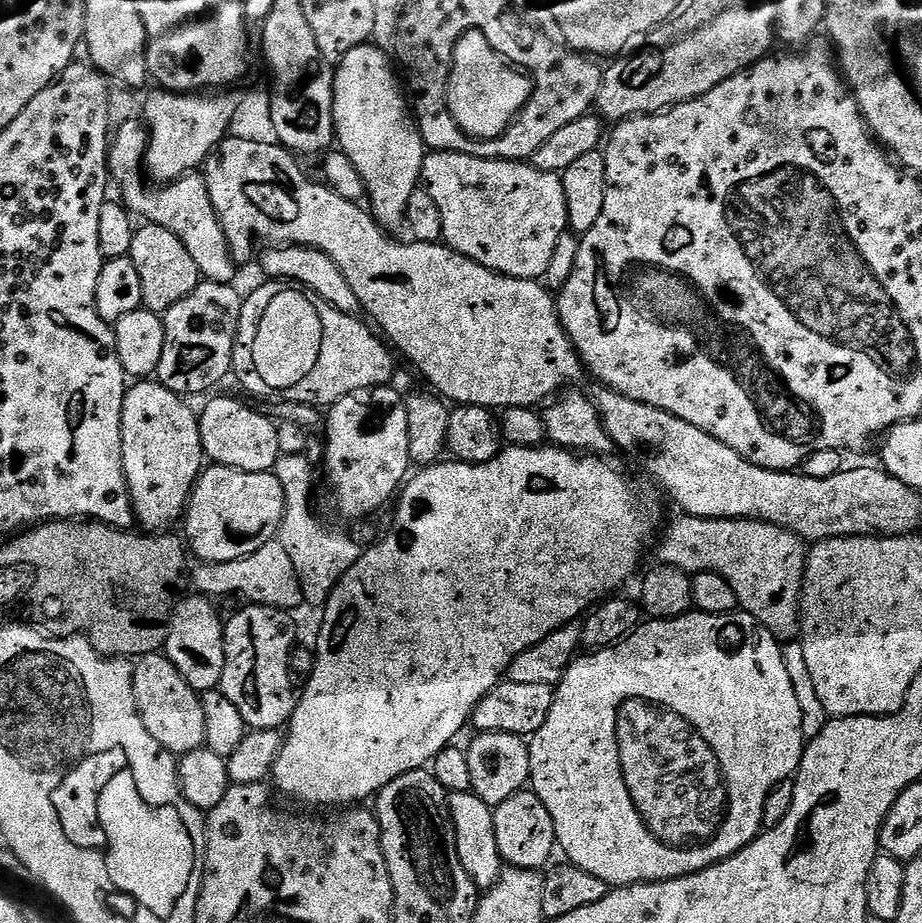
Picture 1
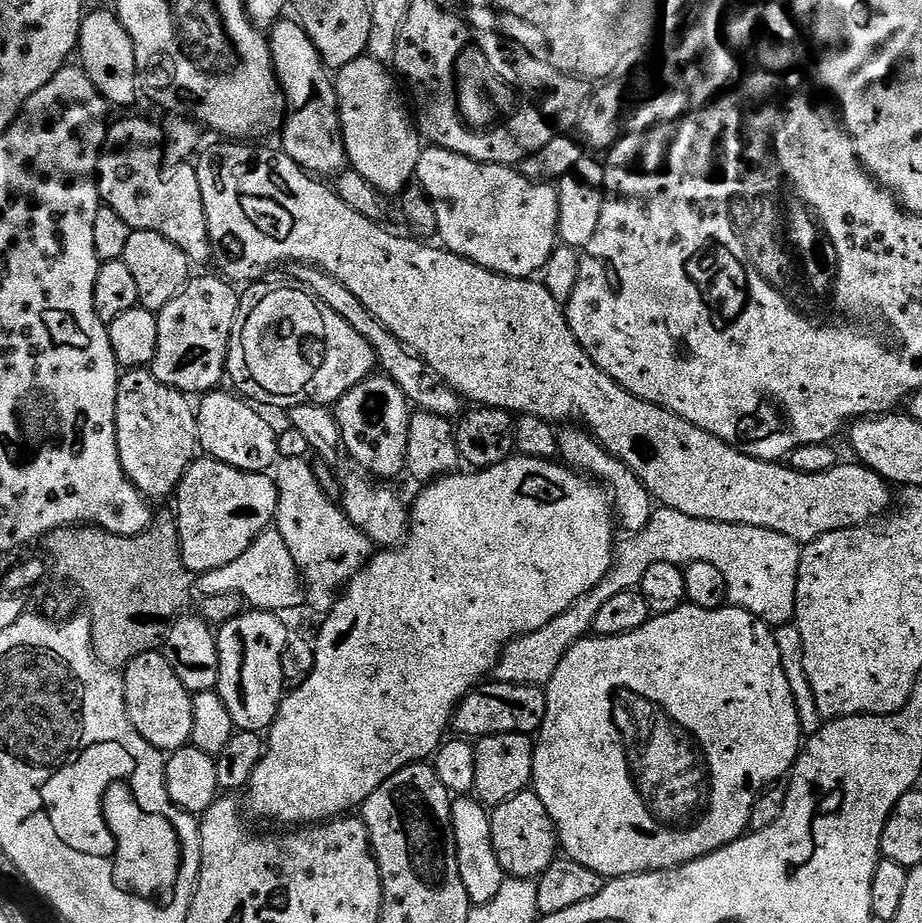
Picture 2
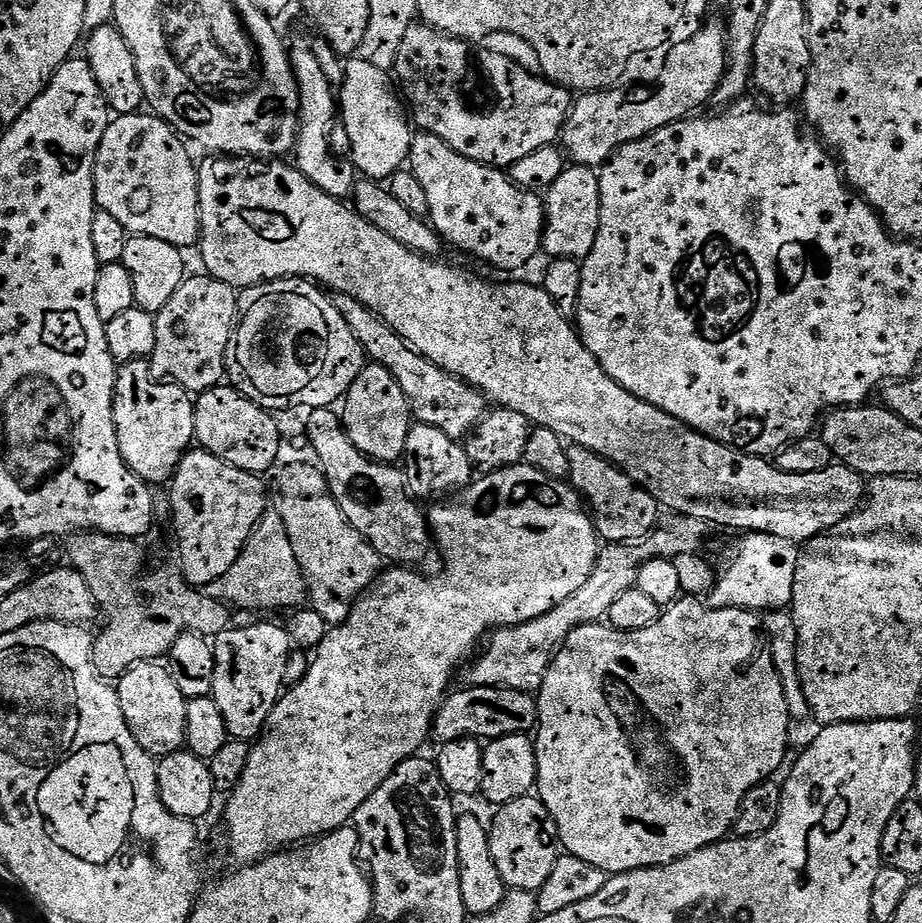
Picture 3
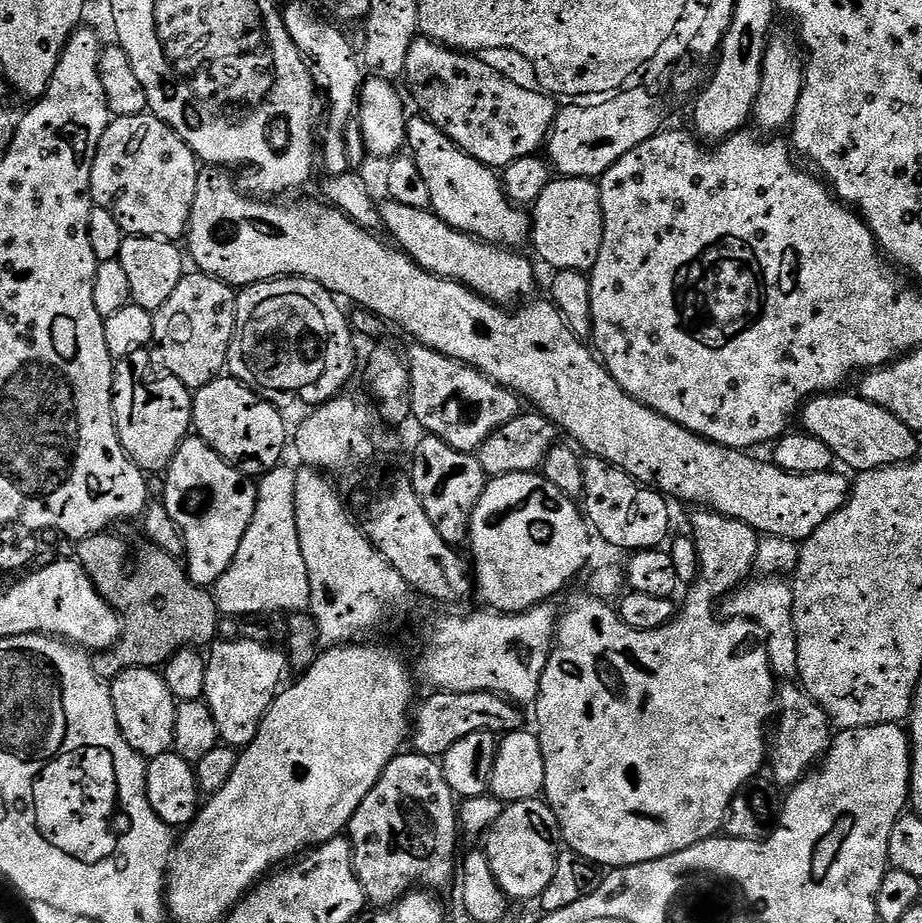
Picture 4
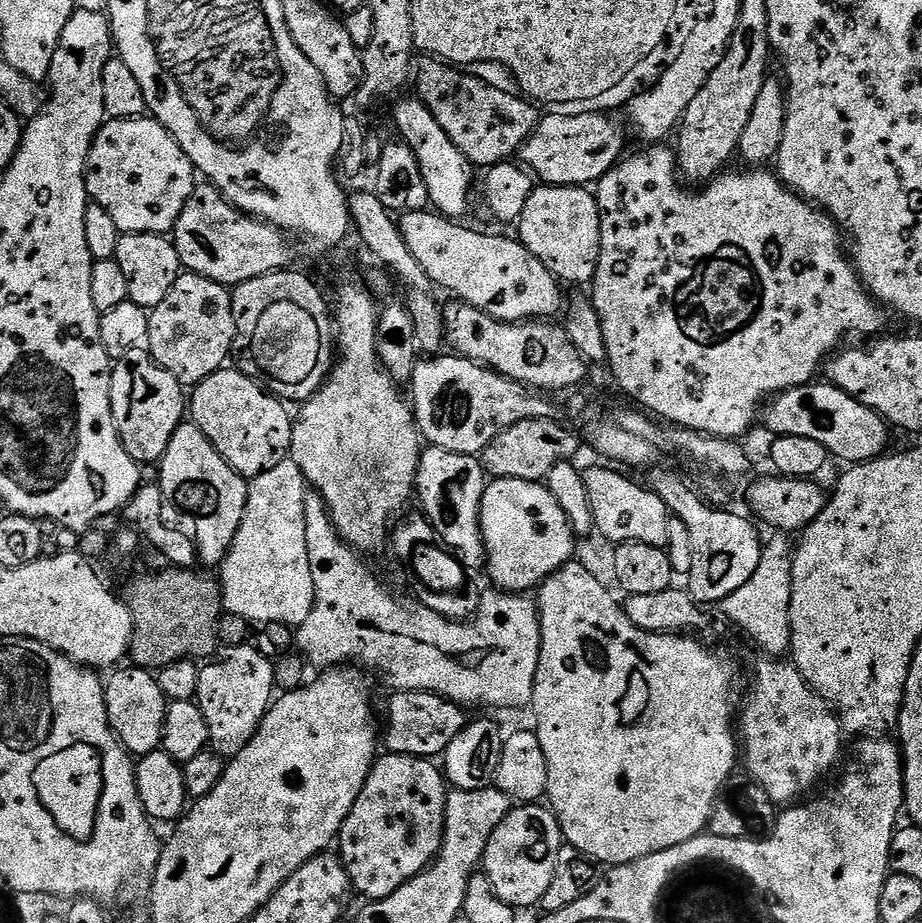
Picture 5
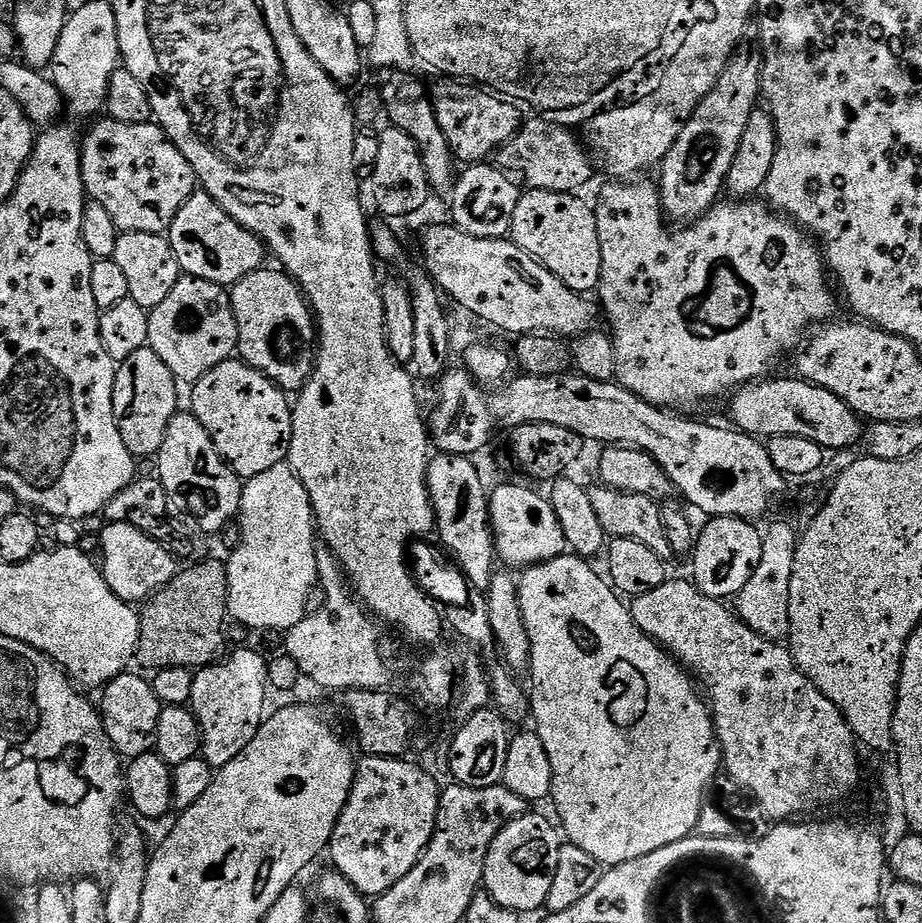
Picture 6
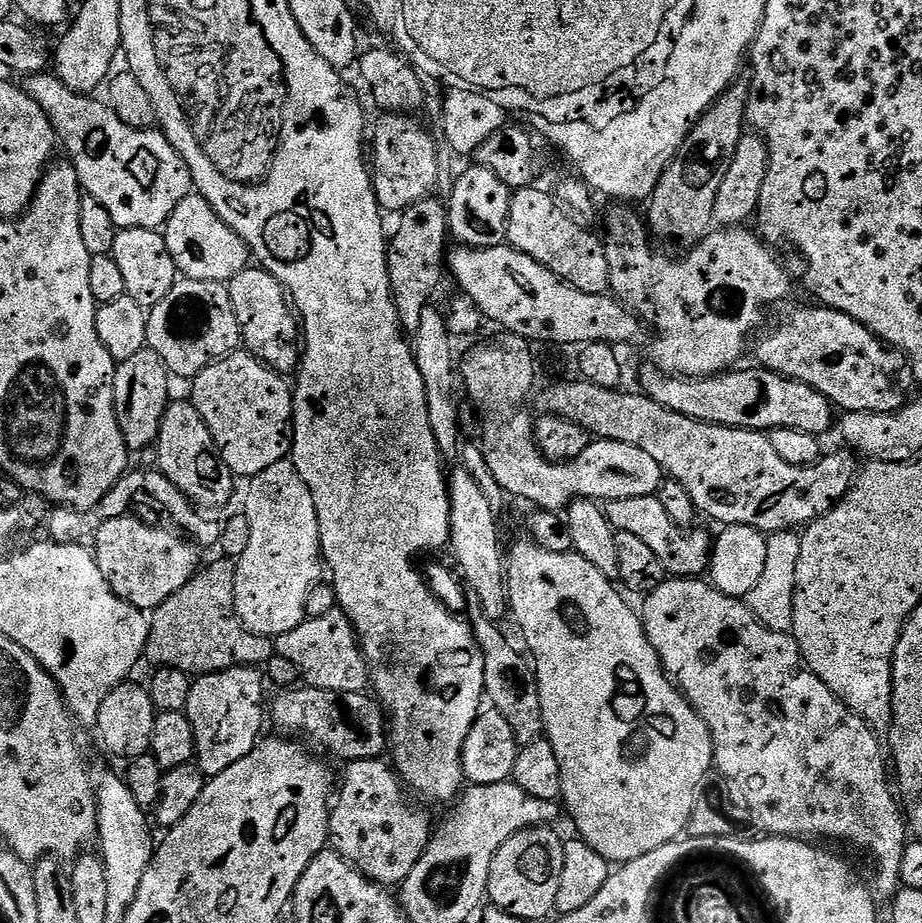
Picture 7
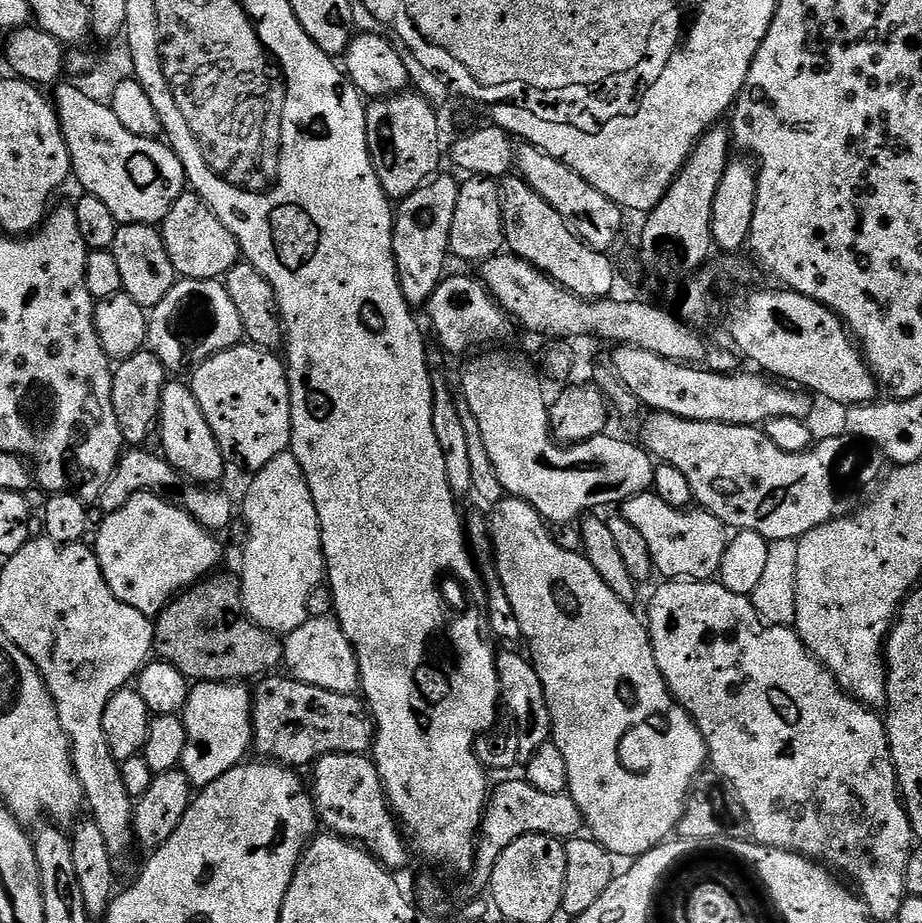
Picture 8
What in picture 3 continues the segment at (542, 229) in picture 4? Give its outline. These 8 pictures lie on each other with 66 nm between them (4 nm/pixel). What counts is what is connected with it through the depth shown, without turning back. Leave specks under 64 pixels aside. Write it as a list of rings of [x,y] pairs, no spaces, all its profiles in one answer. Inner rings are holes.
[[[570,166],[561,174],[558,182],[554,182],[547,189],[546,200],[550,205],[550,239],[546,244],[546,252],[549,252],[550,257],[580,262],[594,250],[602,218],[600,177],[601,173],[596,168]]]

